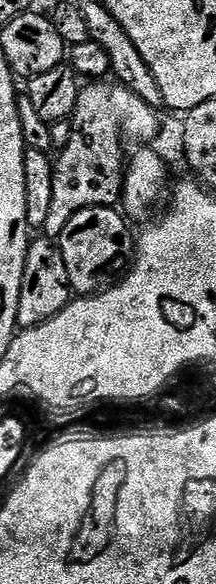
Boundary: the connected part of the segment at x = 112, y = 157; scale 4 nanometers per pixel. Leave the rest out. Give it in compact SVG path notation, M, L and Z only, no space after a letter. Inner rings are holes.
M95 80L84 85L77 96L75 113L71 115L69 121L72 126L72 135L69 144L58 151L53 165L53 201L49 203L49 220L45 220L42 233L46 237L55 240L59 233L85 208L94 206L120 205L123 196L123 175L125 167L129 161L128 151L123 151L123 138L140 138L140 143L151 144L151 141L159 134L159 113L156 107L145 104L139 96L133 96L129 88L119 85L114 80Z

